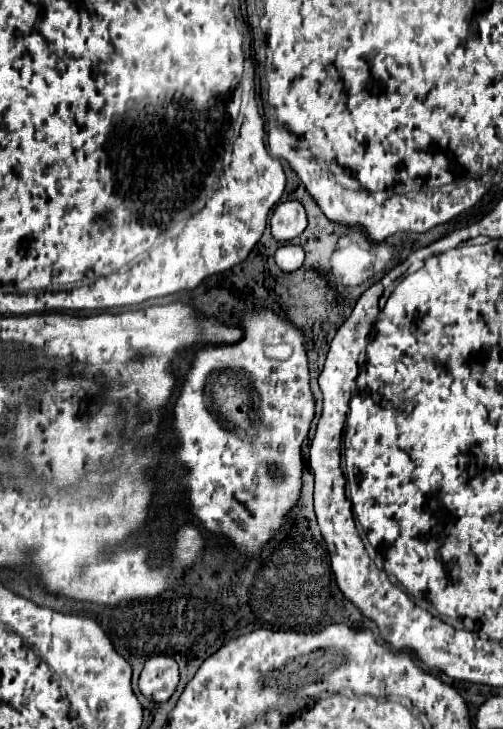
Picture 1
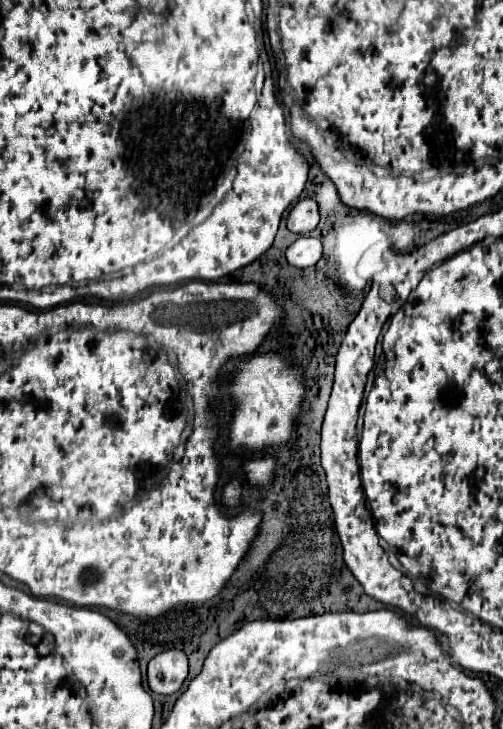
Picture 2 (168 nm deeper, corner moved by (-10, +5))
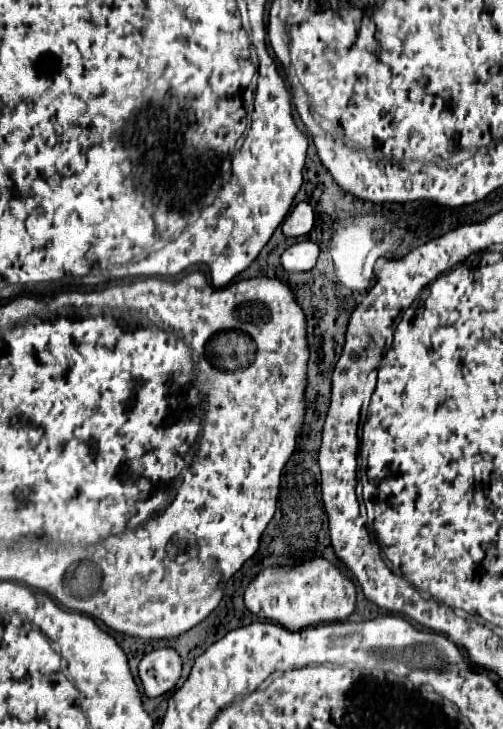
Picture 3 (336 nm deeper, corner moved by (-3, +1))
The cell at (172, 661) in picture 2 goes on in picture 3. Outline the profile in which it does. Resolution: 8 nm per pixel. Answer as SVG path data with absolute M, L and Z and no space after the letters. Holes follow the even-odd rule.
M156 649L142 657L140 661L140 681L148 697L158 697L168 693L180 679L182 661L174 649Z

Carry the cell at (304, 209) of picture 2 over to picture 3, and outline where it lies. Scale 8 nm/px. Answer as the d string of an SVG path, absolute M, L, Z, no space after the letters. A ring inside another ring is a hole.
M306 201L298 203L282 223L282 231L286 237L302 237L310 233L312 227L314 227L314 209Z

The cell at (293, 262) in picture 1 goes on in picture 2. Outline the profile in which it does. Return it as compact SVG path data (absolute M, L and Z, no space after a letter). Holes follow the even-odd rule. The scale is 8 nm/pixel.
M299 237L295 243L289 245L285 255L289 265L293 267L313 267L321 259L321 241L315 237Z

